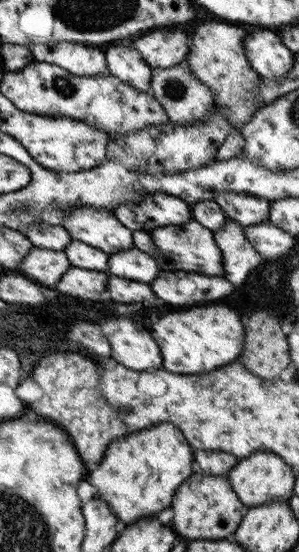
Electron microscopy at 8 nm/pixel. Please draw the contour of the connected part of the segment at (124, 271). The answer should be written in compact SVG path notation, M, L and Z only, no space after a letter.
M136 247L109 254L107 272L115 276L149 284L160 271L155 259Z

